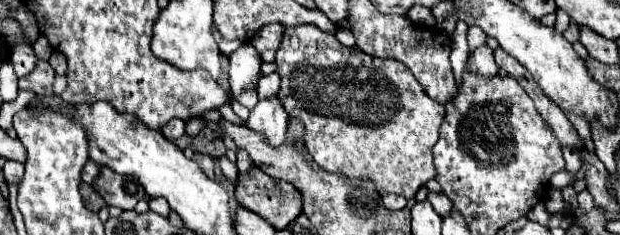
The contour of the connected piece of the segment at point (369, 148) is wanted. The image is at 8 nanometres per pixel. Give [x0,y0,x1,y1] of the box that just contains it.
[274,24,444,198]

